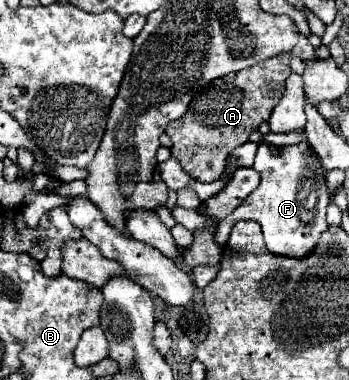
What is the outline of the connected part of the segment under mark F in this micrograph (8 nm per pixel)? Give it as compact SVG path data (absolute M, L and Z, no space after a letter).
M261 144L253 164L253 168L261 174L261 184L225 220L221 220L215 240L223 246L225 240L229 240L231 228L237 220L255 220L263 228L265 244L271 254L287 258L311 256L319 244L321 234L329 228L325 220L329 196L325 188L325 168L321 166L319 158L309 152L309 144L297 144L281 148L281 156L273 156L271 150Z

